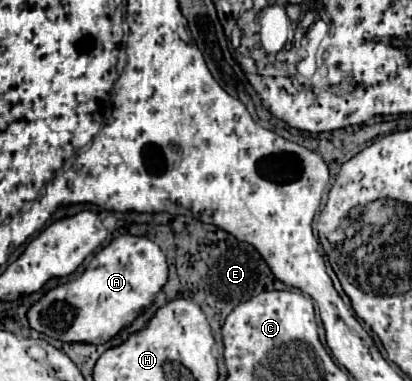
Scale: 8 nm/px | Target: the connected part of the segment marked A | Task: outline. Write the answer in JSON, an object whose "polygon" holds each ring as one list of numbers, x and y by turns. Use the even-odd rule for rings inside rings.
{"polygon":[[123,234,107,248,99,250,81,276,69,280,67,284,59,284,33,304,27,318,31,328,45,336,61,342,99,346,115,338,123,328,131,326,131,322,153,304,167,278,169,266,161,248,145,236]]}

